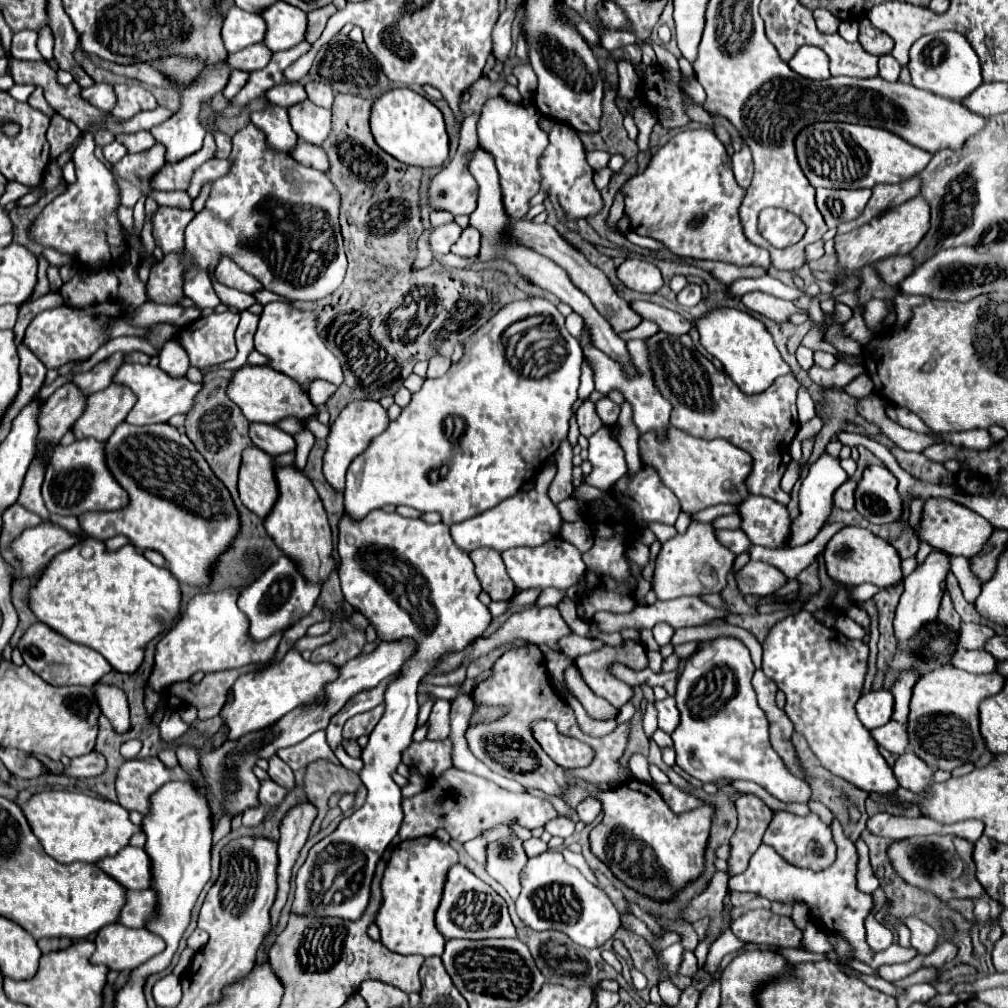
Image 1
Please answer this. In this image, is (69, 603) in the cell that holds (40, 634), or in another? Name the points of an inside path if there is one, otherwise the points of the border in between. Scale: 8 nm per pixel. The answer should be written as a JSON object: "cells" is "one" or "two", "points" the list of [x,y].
{"cells":"two","points":[[38,621],[46,624],[55,632],[61,634],[61,636],[65,636],[71,642],[89,646],[89,648],[99,652]]}

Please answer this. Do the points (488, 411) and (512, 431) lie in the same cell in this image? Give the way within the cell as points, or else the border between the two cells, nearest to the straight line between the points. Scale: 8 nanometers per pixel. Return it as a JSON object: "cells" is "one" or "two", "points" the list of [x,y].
{"cells":"one","points":[[511,425]]}

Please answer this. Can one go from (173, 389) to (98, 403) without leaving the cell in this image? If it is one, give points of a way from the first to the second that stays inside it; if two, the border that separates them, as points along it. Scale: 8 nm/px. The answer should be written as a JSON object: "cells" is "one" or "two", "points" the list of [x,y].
{"cells":"two","points":[[111,382],[129,388],[137,397],[137,401],[129,414],[127,414],[125,421]]}

